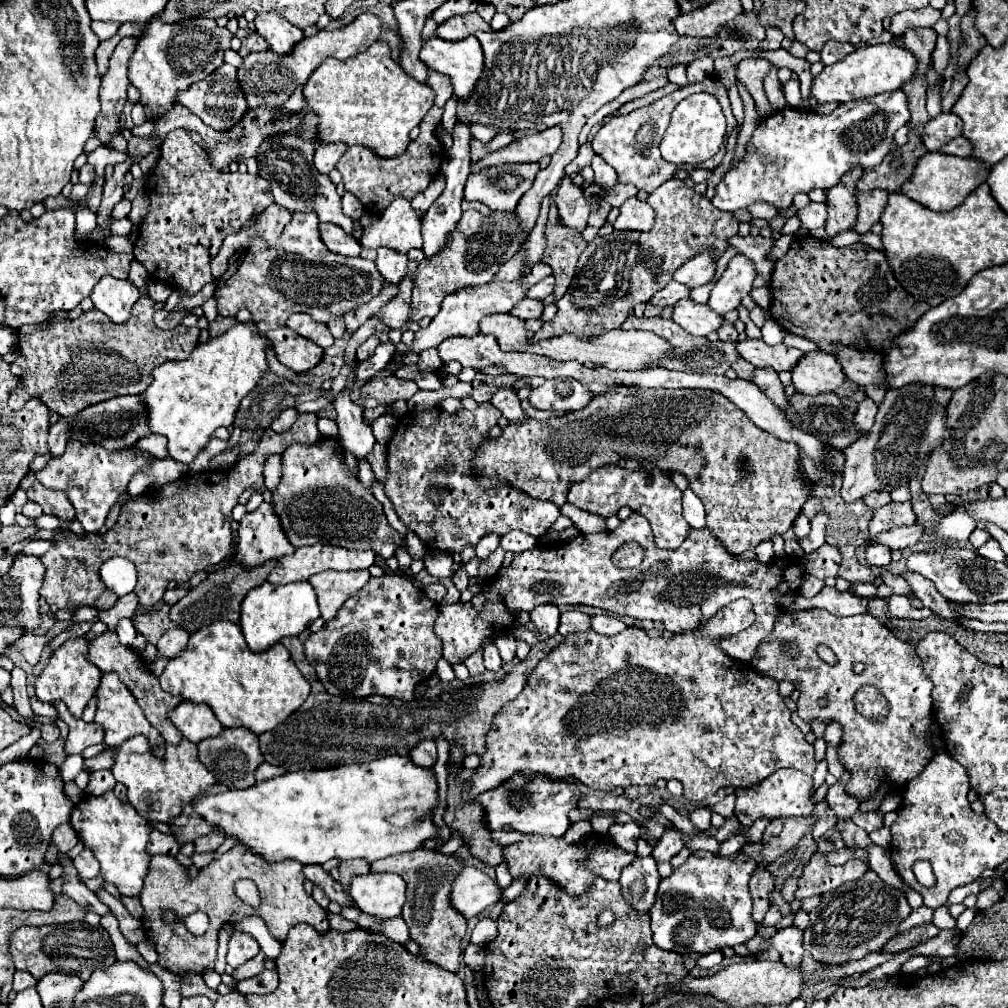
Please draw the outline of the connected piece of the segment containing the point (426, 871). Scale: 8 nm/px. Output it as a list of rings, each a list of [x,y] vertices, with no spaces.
[[[413,850],[403,852],[401,856],[391,856],[371,864],[371,872],[395,872],[407,884],[407,904],[403,906],[401,916],[409,926],[411,940],[419,946],[419,956],[431,964],[437,964],[443,970],[457,972],[461,958],[461,938],[465,936],[467,920],[449,904],[449,888],[453,876],[461,872],[463,862],[453,856],[443,856],[437,850]]]

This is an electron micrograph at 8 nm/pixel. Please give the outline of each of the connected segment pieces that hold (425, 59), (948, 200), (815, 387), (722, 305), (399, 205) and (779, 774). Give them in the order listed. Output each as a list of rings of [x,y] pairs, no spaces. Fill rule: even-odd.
[[[429,36],[421,46],[419,60],[427,68],[451,78],[453,92],[459,100],[469,98],[473,84],[477,84],[477,76],[483,72],[483,50],[475,36],[457,42]]]
[[[927,152],[917,160],[917,168],[913,170],[911,178],[901,186],[899,194],[905,194],[907,198],[919,202],[933,212],[945,212],[961,204],[961,200],[965,200],[965,196],[969,196],[969,192],[977,188],[977,184],[985,182],[987,176],[989,170],[977,160],[947,156],[941,152]]]
[[[807,352],[791,370],[793,386],[801,394],[817,396],[821,392],[833,392],[845,382],[841,364],[833,354]]]
[[[737,254],[729,260],[725,274],[715,282],[711,296],[709,296],[709,306],[719,312],[721,316],[727,314],[729,310],[735,310],[735,306],[741,302],[743,296],[751,292],[751,284],[755,280],[755,264],[743,256]]]
[[[397,198],[379,216],[377,222],[363,228],[359,240],[363,248],[391,248],[399,254],[407,254],[411,248],[421,248],[421,224],[417,212],[409,206],[409,200]]]
[[[777,770],[773,776],[763,780],[755,790],[749,792],[749,788],[735,790],[737,792],[737,802],[735,802],[735,818],[743,828],[751,826],[757,818],[769,816],[769,818],[779,818],[779,816],[809,816],[813,812],[813,798],[811,798],[811,786],[813,780],[811,776],[805,776],[803,772],[793,772],[793,770]]]

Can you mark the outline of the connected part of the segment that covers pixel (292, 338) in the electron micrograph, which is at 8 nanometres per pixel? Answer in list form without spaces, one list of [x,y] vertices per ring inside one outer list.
[[[291,328],[267,330],[265,336],[269,338],[277,360],[293,372],[307,372],[309,368],[317,366],[323,356],[323,350],[315,342],[301,338]]]

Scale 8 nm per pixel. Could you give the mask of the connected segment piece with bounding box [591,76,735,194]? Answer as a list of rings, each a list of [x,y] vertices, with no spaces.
[[[709,76],[709,78],[705,78],[703,82],[687,84],[687,86],[679,88],[679,90],[675,90],[675,92],[659,98],[657,102],[649,104],[647,108],[639,108],[639,110],[633,110],[633,112],[629,112],[629,114],[625,114],[625,116],[611,118],[611,120],[595,134],[591,146],[593,146],[595,154],[599,154],[611,168],[615,168],[615,172],[617,172],[617,182],[619,182],[619,184],[633,184],[633,186],[637,186],[639,190],[645,190],[645,192],[651,194],[659,184],[663,184],[665,180],[673,178],[677,170],[685,170],[685,168],[687,168],[687,166],[675,166],[675,164],[669,164],[667,160],[663,160],[663,156],[661,156],[661,152],[659,152],[659,142],[661,142],[661,138],[663,138],[665,128],[669,126],[671,112],[675,110],[675,106],[677,106],[683,98],[687,98],[687,96],[691,96],[691,94],[695,94],[695,92],[707,92],[707,94],[715,96],[715,98],[719,100],[721,108],[723,108],[725,118],[727,118],[727,132],[725,132],[725,142],[721,144],[721,150],[715,154],[715,158],[711,158],[711,160],[707,160],[707,162],[701,162],[701,164],[697,164],[697,166],[711,170],[711,168],[717,168],[717,166],[721,164],[721,158],[723,158],[725,146],[727,146],[727,138],[729,138],[729,134],[733,132],[733,128],[735,128],[735,118],[733,118],[733,114],[731,114],[731,104],[729,104],[729,98],[727,98],[727,90],[723,88],[723,84],[721,84],[715,76]]]

